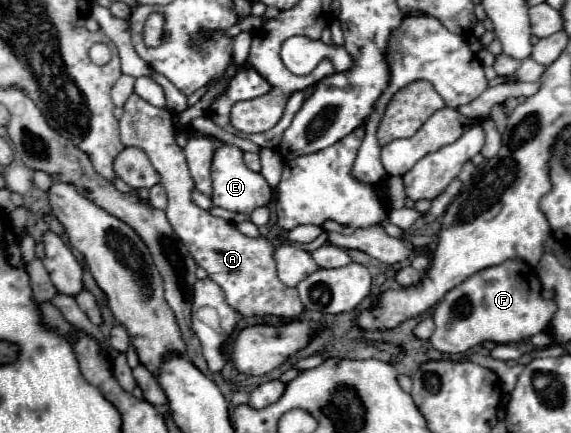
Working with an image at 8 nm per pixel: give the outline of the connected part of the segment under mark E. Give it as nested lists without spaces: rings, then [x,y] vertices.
[[[222,145],[214,153],[212,161],[212,201],[214,205],[228,209],[228,211],[238,211],[238,213],[252,213],[260,205],[268,205],[272,199],[272,189],[268,187],[266,179],[260,173],[250,171],[244,161],[242,161],[242,151],[234,145]]]

